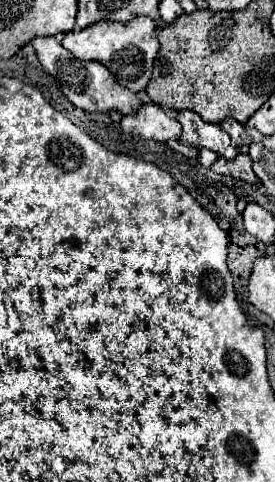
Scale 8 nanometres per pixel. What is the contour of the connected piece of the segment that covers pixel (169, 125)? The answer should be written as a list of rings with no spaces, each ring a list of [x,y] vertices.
[[[147,103],[139,109],[137,115],[125,115],[121,119],[121,129],[125,133],[135,133],[145,139],[153,139],[165,143],[169,139],[179,139],[181,123],[175,113],[161,109],[159,105]]]

